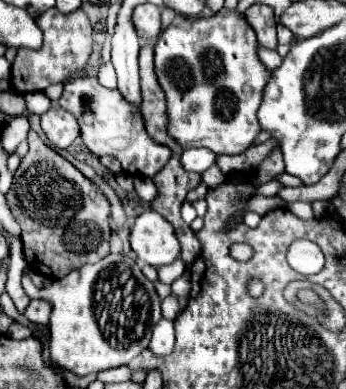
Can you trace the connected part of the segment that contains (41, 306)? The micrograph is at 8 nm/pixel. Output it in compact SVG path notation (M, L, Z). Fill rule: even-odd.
M43 299L31 301L29 307L25 309L25 317L31 323L43 323L43 325L47 325L49 323L49 315L51 315L51 303L43 301Z

